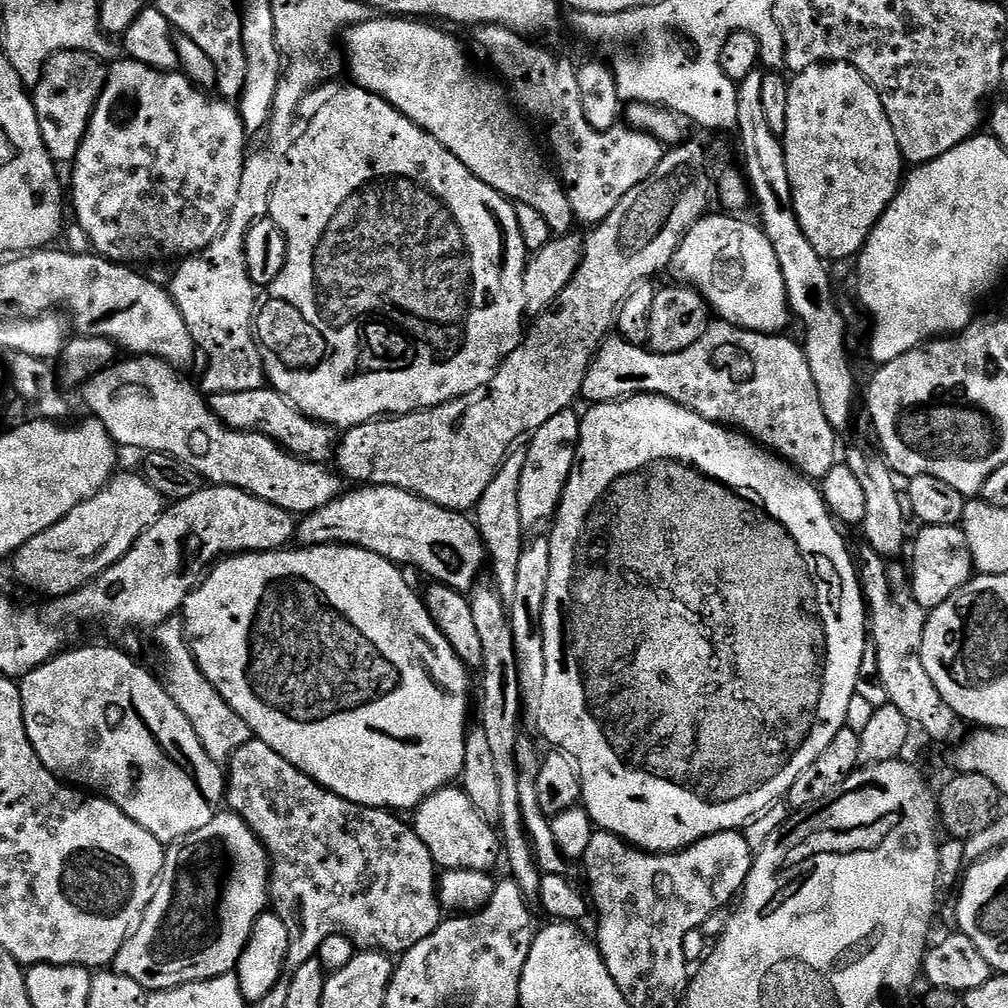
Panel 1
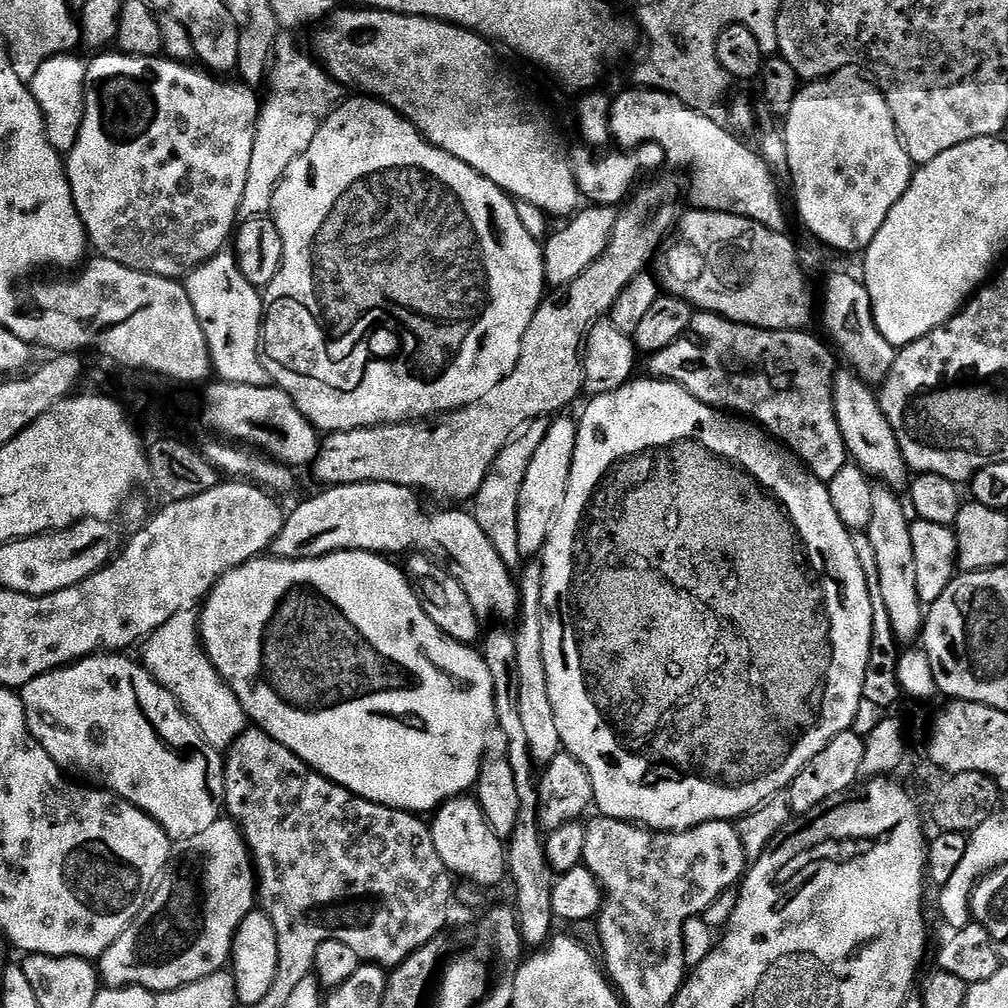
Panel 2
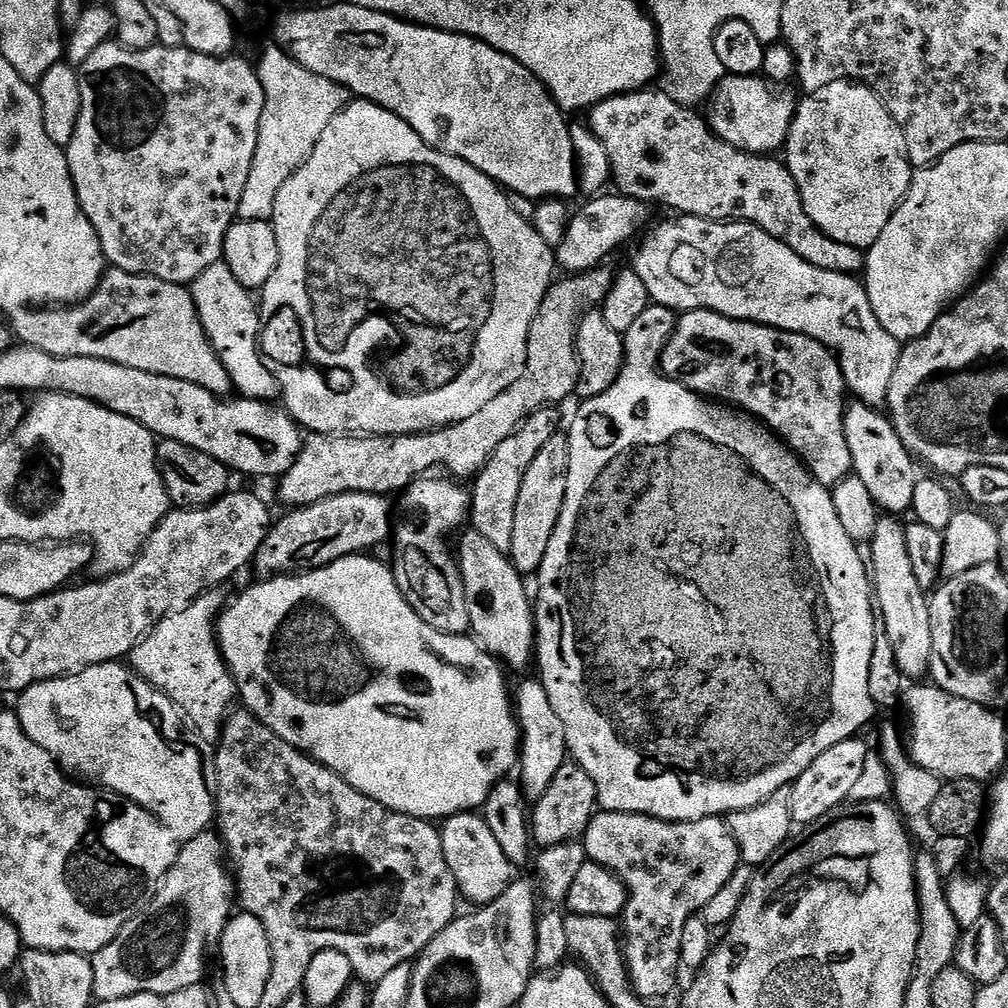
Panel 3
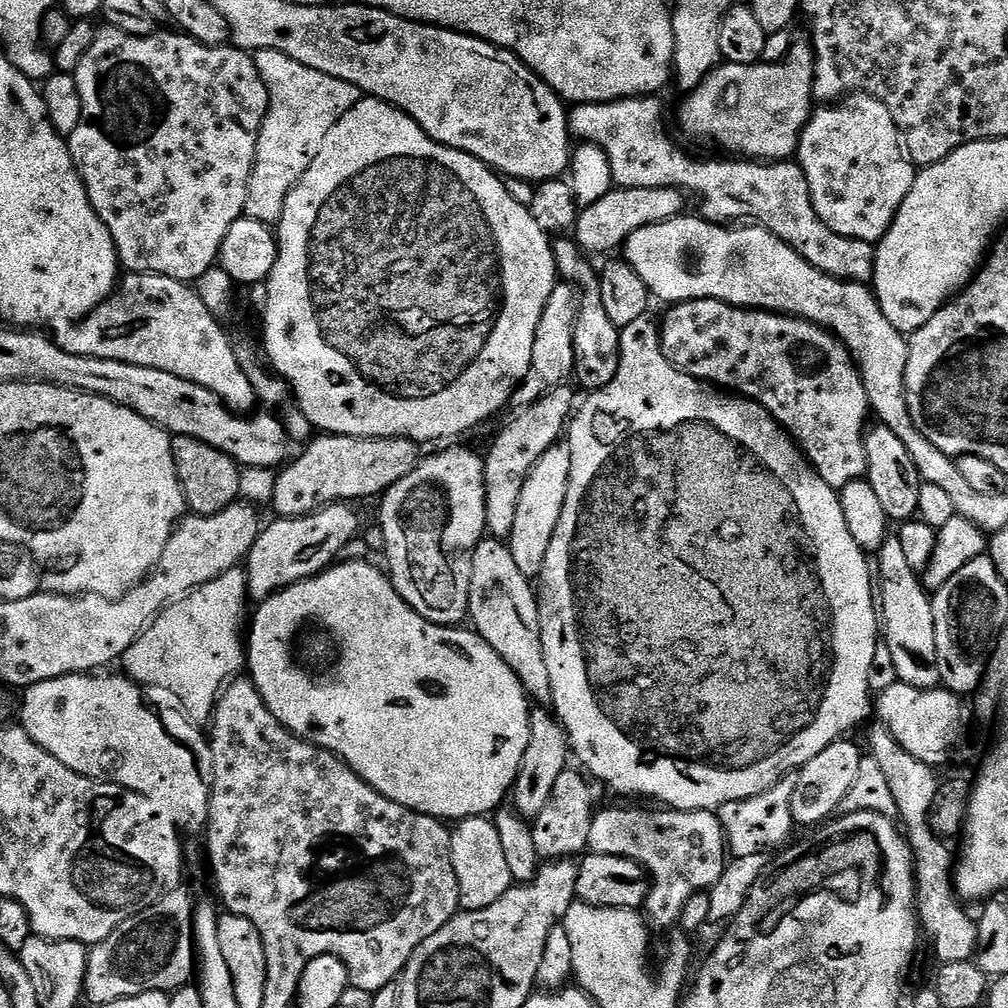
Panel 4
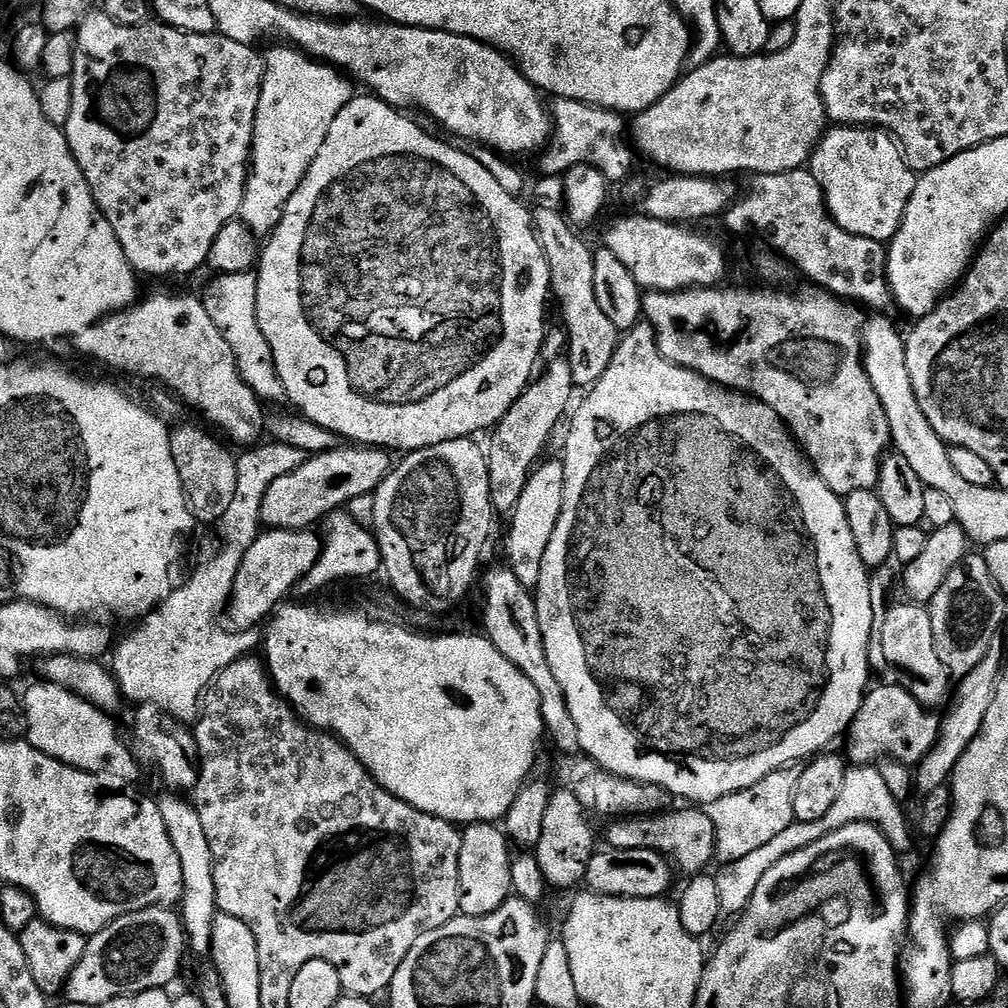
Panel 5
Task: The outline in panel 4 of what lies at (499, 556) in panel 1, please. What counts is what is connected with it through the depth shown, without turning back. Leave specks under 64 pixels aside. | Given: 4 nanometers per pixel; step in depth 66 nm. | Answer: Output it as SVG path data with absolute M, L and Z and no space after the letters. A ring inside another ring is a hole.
M561 386L559 388L549 388L547 392L544 393L544 397L541 400L535 400L533 404L521 407L519 409L520 413L497 434L492 440L492 449L486 452L484 456L484 470L488 477L488 532L491 533L493 537L496 538L507 538L512 535L514 530L514 518L518 515L518 500L522 498L522 488L526 486L526 480L529 474L534 470L534 466L542 458L542 454L546 454L546 450L550 450L550 446L554 446L558 441L565 435L566 429L570 424L570 417L574 412L574 404L572 408L572 392L568 389L568 386Z

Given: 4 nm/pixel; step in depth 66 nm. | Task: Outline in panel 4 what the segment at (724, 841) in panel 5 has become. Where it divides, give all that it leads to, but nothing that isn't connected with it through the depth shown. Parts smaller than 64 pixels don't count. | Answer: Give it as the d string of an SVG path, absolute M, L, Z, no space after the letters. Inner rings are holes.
M787 776L762 794L738 802L726 803L717 811L729 853L734 858L767 853L770 848L782 843L789 836L795 827L792 814L795 785L795 777Z

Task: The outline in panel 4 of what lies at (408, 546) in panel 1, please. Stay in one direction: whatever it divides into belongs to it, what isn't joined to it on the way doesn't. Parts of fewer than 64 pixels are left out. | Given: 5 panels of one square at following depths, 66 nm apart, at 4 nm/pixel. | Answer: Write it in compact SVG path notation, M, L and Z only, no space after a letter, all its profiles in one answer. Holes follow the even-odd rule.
M348 502L328 504L308 516L285 516L273 519L273 524L265 523L246 557L249 597L256 602L266 600L281 588L308 580L329 567L335 556L361 535L360 516L352 508ZM485 538L476 547L468 614L471 627L503 658L506 666L514 670L529 697L537 705L551 705L550 666L546 664L546 654L542 650L538 592L533 581L518 570L518 562L514 562L507 543L499 539Z

